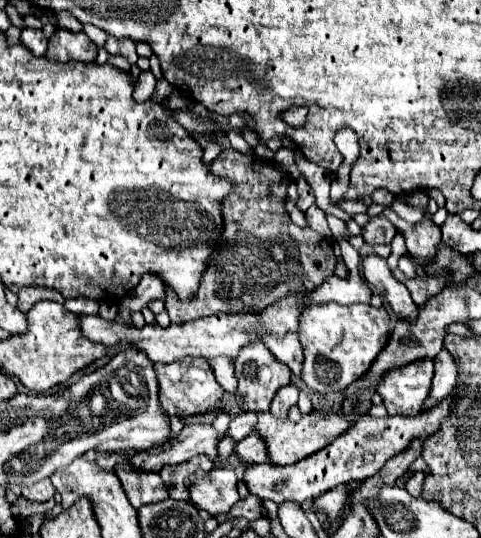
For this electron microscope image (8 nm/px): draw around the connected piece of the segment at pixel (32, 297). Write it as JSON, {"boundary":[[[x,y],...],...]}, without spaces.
{"boundary":[[[22,288],[18,292],[18,308],[20,312],[30,312],[30,308],[40,302],[40,300],[54,300],[54,302],[60,302],[64,304],[64,296],[58,292],[58,290],[52,290],[52,288]]]}

